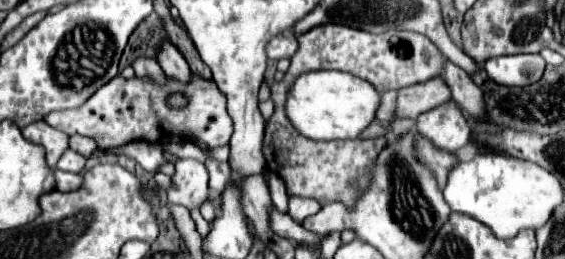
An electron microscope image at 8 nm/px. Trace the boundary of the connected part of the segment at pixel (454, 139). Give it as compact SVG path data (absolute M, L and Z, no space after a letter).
M453 101L421 113L421 117L417 117L417 131L439 149L453 153L471 141L471 125Z

